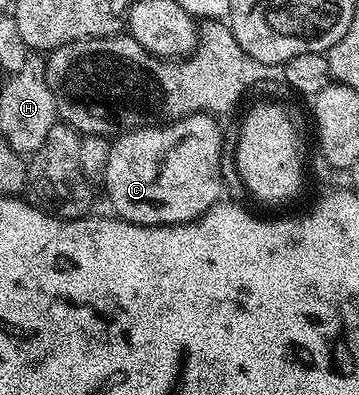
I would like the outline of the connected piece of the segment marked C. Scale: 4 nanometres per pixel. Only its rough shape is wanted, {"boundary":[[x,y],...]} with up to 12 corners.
{"boundary":[[207,112],[120,133],[103,185],[158,228],[222,199]]}

